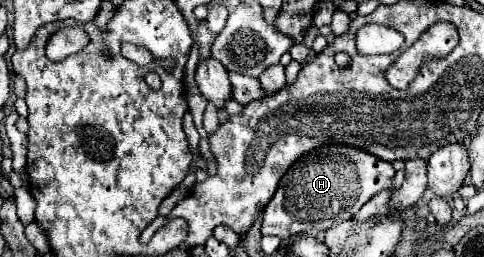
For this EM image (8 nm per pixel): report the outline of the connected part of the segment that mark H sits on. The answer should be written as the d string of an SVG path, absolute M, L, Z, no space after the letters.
M324 146L310 156L298 160L286 176L282 176L276 194L264 210L262 218L262 236L274 234L282 240L292 234L310 232L310 230L326 230L344 220L350 220L358 214L358 210L380 190L392 186L396 170L390 162L378 160L368 152L350 146Z

